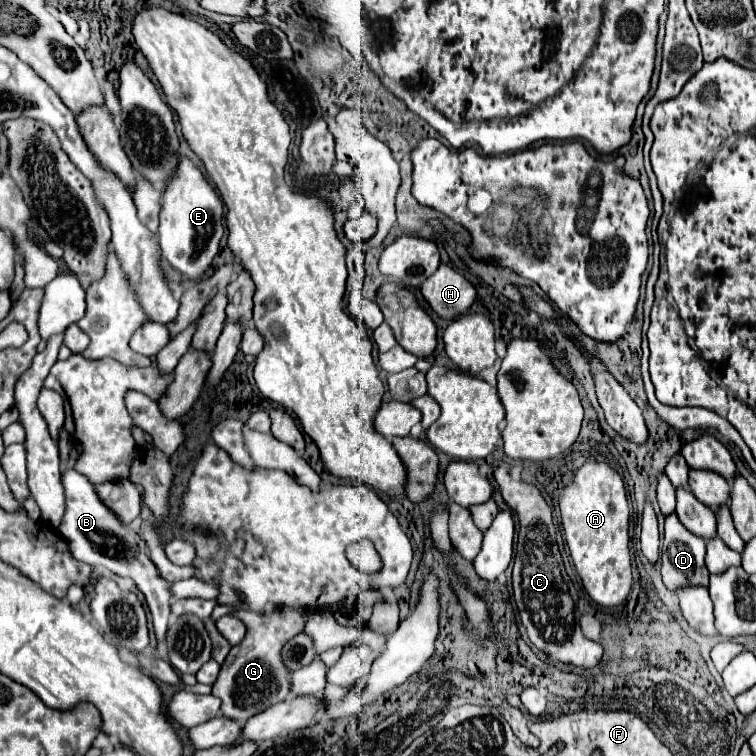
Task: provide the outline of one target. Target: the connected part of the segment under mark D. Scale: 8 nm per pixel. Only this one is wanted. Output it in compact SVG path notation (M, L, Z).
M672 512L664 522L662 544L662 578L670 590L676 586L708 586L708 568L704 564L706 542L700 536L692 536L684 528L678 516Z

